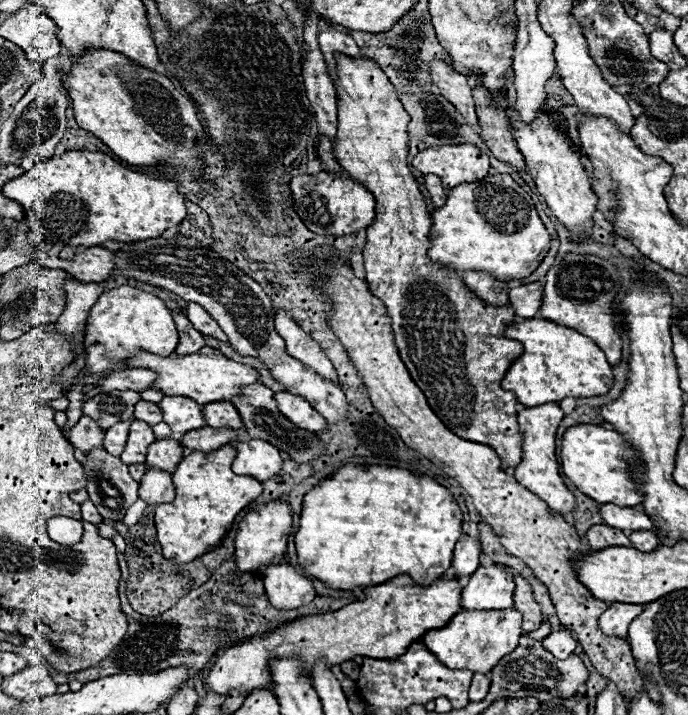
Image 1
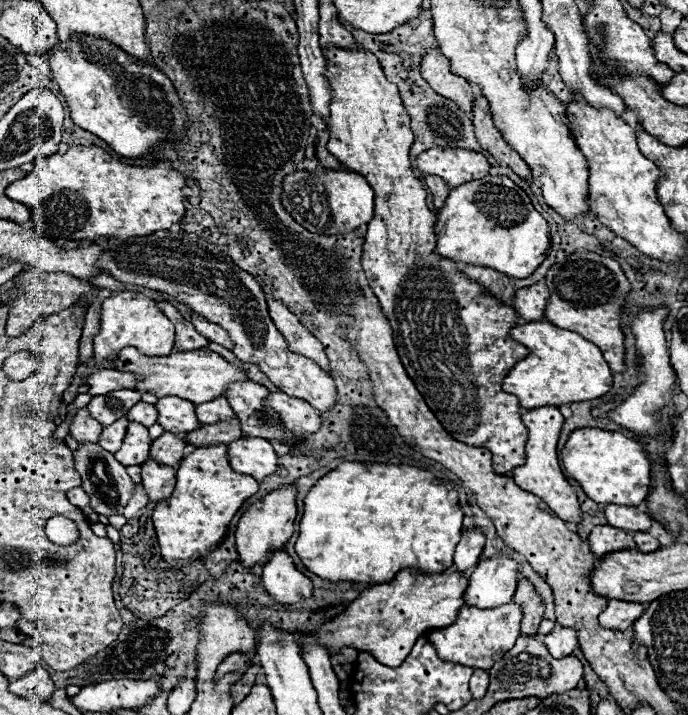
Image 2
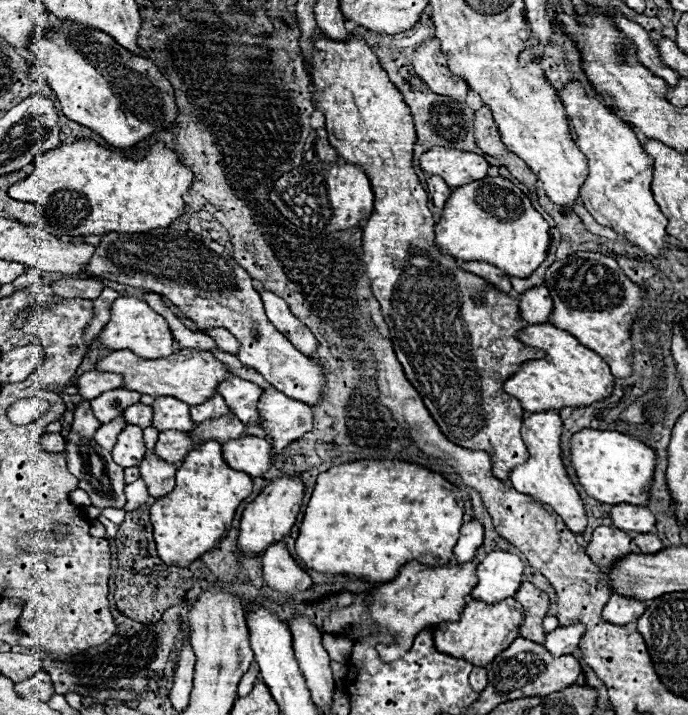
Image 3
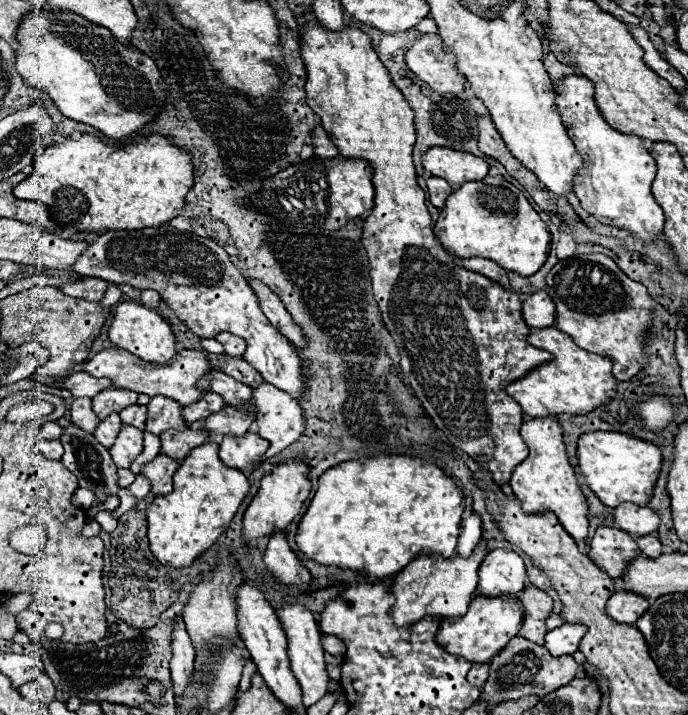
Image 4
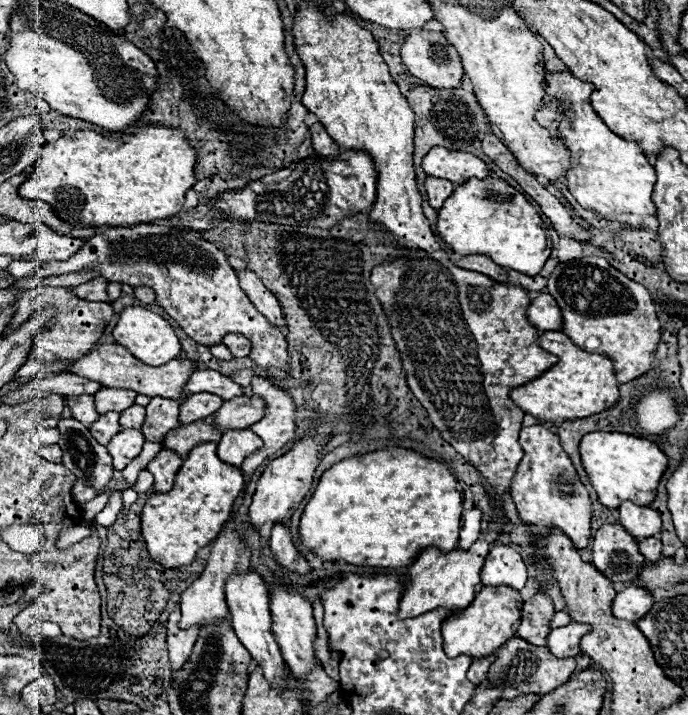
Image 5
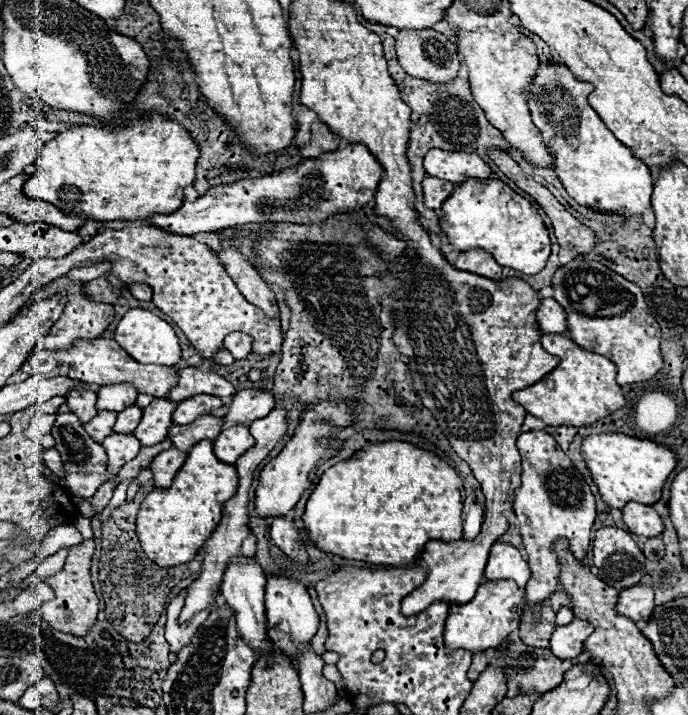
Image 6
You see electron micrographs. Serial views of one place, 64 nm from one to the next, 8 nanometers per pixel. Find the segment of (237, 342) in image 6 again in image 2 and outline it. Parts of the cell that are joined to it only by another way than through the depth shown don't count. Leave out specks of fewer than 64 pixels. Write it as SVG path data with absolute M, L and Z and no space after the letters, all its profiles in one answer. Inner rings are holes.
M192 312L190 322L192 322L194 328L200 330L200 334L204 334L208 340L212 340L212 342L216 342L216 344L222 344L224 348L232 348L230 336L228 336L220 326L216 326L216 324L212 324L212 322L208 322L208 320L204 320L204 318L202 318L200 314L196 314L196 312Z

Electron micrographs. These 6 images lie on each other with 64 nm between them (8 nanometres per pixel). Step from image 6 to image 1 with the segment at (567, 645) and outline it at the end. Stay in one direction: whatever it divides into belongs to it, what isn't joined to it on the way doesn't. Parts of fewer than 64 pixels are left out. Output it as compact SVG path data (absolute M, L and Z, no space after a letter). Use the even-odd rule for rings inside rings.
M560 630L560 632L552 632L548 638L544 638L542 646L548 652L552 652L558 660L564 660L574 652L576 640L572 638L572 634L568 630Z

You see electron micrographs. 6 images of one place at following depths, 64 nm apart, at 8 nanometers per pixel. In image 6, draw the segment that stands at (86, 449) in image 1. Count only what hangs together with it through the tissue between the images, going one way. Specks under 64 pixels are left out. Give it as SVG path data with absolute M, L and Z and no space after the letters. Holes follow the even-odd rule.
M72 390L66 394L66 400L68 400L72 414L76 414L82 424L90 422L98 414L96 392L92 392L92 390Z

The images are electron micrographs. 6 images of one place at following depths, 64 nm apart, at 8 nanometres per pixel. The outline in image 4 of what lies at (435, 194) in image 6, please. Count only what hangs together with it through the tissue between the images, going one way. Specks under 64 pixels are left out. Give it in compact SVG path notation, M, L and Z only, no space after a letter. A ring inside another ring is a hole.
M438 176L428 178L428 180L426 180L426 186L428 186L430 202L432 202L436 208L442 208L444 202L446 202L446 198L454 192L454 188L452 188L446 180L442 180L442 178L438 178Z

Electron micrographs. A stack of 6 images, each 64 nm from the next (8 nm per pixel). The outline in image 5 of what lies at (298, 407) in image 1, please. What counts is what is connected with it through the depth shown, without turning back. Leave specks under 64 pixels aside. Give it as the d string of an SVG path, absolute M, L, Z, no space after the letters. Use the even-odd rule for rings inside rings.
M254 376L254 380L252 380L252 392L256 394L256 396L260 396L262 400L264 400L264 404L266 404L266 412L264 412L264 416L262 416L262 420L258 420L256 424L252 424L250 426L250 430L254 432L254 434L258 434L262 440L264 440L264 446L258 450L258 452L254 452L252 456L248 456L246 460L244 460L244 464L242 464L242 472L244 472L244 478L246 478L246 482L250 480L250 476L252 476L252 472L262 464L262 460L264 458L268 458L270 454L274 454L276 450L280 450L282 446L286 446L290 440L294 440L296 438L296 404L292 404L292 398L284 392L284 390L278 390L272 382L268 382L266 378L262 378L262 376Z

